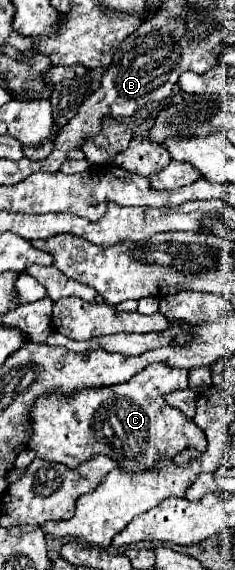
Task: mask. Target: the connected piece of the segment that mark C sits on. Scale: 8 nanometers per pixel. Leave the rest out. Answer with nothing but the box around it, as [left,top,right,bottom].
[30,365,206,473]

